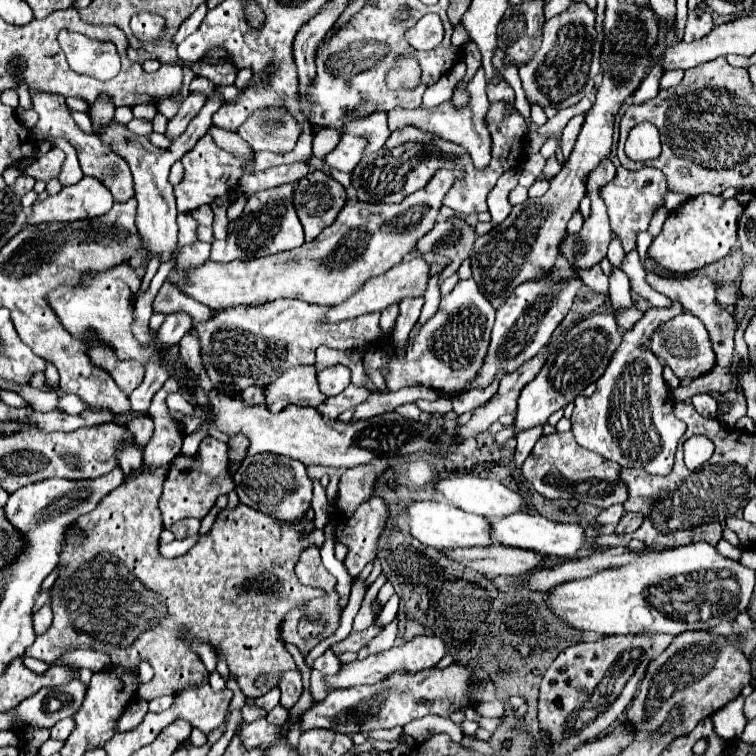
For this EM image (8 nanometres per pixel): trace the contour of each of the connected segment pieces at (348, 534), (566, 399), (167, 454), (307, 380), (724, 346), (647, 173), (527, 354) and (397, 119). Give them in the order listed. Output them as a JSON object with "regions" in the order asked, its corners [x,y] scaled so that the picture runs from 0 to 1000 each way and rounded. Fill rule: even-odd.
{"regions":[[[[489,659],[472,672],[462,688],[448,693],[448,714],[460,722],[455,751],[463,762],[474,762],[495,738],[497,717],[511,696],[511,688],[511,664],[505,659]]],[[[810,413],[778,418],[759,429],[754,437],[749,437],[749,442],[743,442],[738,455],[733,458],[733,466],[720,479],[714,495],[688,521],[685,548],[680,558],[683,571],[712,561],[722,561],[730,545],[754,534],[778,508],[788,505],[799,495],[810,468],[820,458],[820,450],[823,439],[817,437]]],[[[225,499],[204,521],[198,534],[198,553],[204,556],[204,577],[190,595],[190,608],[198,616],[225,614],[238,601],[241,593],[243,577],[238,571],[235,556],[222,548],[222,537],[220,537],[220,524],[228,519],[235,519],[235,505]]],[[[392,484],[378,489],[368,503],[349,513],[349,534],[360,548],[376,542],[384,534],[392,537],[421,537],[429,532],[429,521],[418,516],[418,487]]],[[[854,360],[854,373],[873,389],[897,397],[905,410],[915,413],[918,418],[923,418],[942,450],[942,463],[947,468],[947,481],[950,484],[968,484],[968,466],[971,466],[971,439],[974,439],[974,423],[966,413],[960,413],[960,407],[955,407],[952,402],[947,402],[947,376],[926,362],[907,362],[907,365],[870,365],[865,360]]],[[[823,220],[815,222],[815,233],[812,238],[799,246],[796,254],[796,262],[804,272],[804,286],[807,286],[807,296],[810,296],[810,304],[812,310],[820,315],[823,325],[825,325],[825,333],[836,333],[841,331],[841,312],[844,307],[854,307],[857,304],[857,296],[860,296],[860,288],[862,283],[878,272],[878,259],[884,254],[884,241],[878,235],[878,230],[873,230],[873,225],[865,225],[865,222],[849,222],[849,225],[825,225]]],[[[751,349],[733,354],[730,362],[720,368],[720,373],[696,373],[685,378],[672,399],[656,413],[656,429],[651,434],[651,447],[640,481],[616,516],[643,513],[646,508],[651,508],[661,489],[667,489],[667,495],[675,495],[677,489],[685,489],[698,474],[706,474],[725,455],[730,439],[751,415],[770,378],[770,370],[759,365],[759,357]]],[[[638,90],[632,93],[630,103],[622,108],[619,122],[624,124],[624,135],[619,138],[619,146],[603,146],[598,140],[598,135],[587,135],[587,138],[566,143],[566,146],[558,146],[558,143],[519,146],[519,151],[513,151],[513,169],[516,169],[516,175],[521,175],[521,172],[529,172],[529,169],[537,169],[537,167],[548,167],[558,175],[571,175],[585,185],[608,190],[611,196],[619,198],[619,204],[624,209],[624,217],[630,222],[643,222],[648,217],[648,209],[651,209],[651,204],[648,204],[651,201],[651,183],[648,183],[648,175],[643,169],[643,148],[648,143],[648,135],[643,130],[643,106],[640,106],[640,93]]]]}

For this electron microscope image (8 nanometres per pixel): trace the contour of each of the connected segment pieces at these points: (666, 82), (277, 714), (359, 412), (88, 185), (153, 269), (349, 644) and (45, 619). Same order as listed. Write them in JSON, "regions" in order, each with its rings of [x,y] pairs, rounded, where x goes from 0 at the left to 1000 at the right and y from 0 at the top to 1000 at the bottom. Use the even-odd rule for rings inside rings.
{"regions":[[[[884,93],[878,97],[873,106],[873,119],[881,119],[881,116],[889,116],[889,114],[897,114],[905,102],[903,93]]],[[[368,933],[357,942],[354,942],[352,951],[358,958],[373,960],[373,958],[376,958],[376,955],[380,954],[381,946],[382,946],[382,940]]],[[[550,511],[545,516],[526,516],[524,521],[489,521],[489,526],[484,526],[479,534],[471,537],[466,556],[481,556],[500,550],[505,545],[519,545],[521,540],[540,532],[550,532],[556,526],[577,529],[577,521],[561,511]]],[[[111,233],[103,243],[82,249],[74,259],[48,267],[34,296],[116,291],[140,283],[148,270],[151,265],[148,257],[143,257],[143,249],[127,235]]],[[[209,339],[201,341],[196,348],[196,351],[192,354],[192,361],[187,368],[187,380],[183,384],[183,386],[180,386],[180,389],[177,389],[177,392],[175,392],[175,397],[180,397],[180,394],[183,394],[183,389],[185,389],[187,386],[190,386],[201,368],[204,366],[204,364],[206,362],[213,347],[212,347],[212,341],[209,341]]],[[[492,825],[489,831],[484,831],[484,833],[479,833],[479,836],[466,836],[458,847],[452,847],[452,849],[447,849],[444,854],[442,854],[442,862],[444,865],[452,865],[452,862],[474,862],[479,854],[484,854],[500,836],[503,836],[505,831],[500,831],[497,825]]],[[[61,799],[61,802],[56,802],[56,804],[45,812],[45,833],[48,833],[48,839],[58,839],[58,836],[66,831],[66,825],[69,825],[69,807],[66,807],[66,802]]]]}

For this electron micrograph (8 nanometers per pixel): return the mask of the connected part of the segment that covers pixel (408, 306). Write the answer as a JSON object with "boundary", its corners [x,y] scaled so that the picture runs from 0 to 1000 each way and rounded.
{"boundary":[[[561,392],[537,394],[537,397],[532,397],[532,402],[529,402],[529,418],[526,418],[526,423],[524,423],[524,434],[521,434],[521,442],[519,442],[519,455],[521,455],[524,460],[529,460],[529,466],[534,463],[540,439],[545,437],[548,426],[553,423],[558,405],[561,405]]]}

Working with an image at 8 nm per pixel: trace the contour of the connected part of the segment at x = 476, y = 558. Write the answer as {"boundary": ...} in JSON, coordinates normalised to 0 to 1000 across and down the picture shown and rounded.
{"boundary":[[[624,722],[624,725],[585,725],[587,735],[624,751],[635,759],[669,759],[693,762],[698,754],[717,749],[717,735],[672,722]]]}

